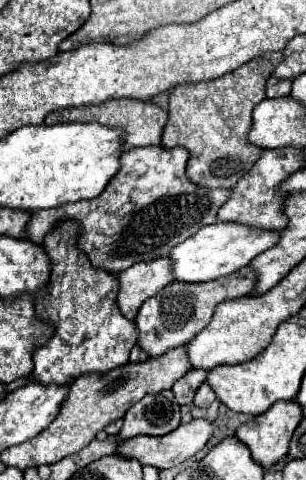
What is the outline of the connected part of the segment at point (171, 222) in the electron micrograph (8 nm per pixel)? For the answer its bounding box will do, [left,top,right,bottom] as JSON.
[25,147,229,273]

